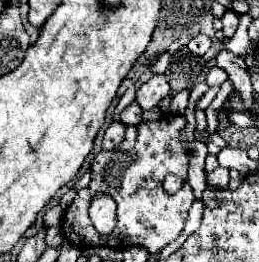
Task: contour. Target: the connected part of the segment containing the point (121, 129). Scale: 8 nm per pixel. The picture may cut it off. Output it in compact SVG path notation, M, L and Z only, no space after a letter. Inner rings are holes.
M113 121L103 135L103 149L105 151L115 149L123 141L123 137L125 137L125 125L121 121Z

